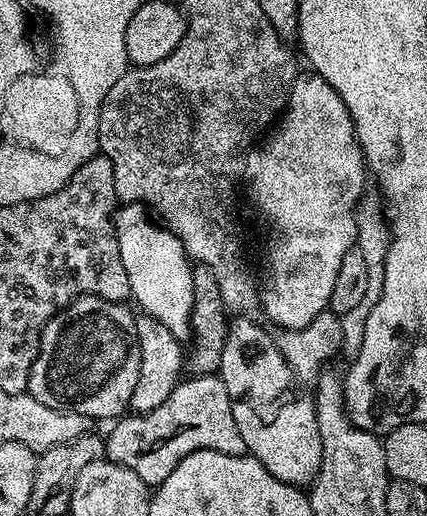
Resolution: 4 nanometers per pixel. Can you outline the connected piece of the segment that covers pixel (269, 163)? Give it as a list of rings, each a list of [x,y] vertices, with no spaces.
[[[311,70],[305,72],[305,76],[304,73],[297,75],[296,81],[292,84],[288,103],[285,104],[278,123],[271,129],[272,137],[261,148],[253,147],[242,160],[243,183],[248,183],[248,192],[252,195],[252,200],[256,203],[257,210],[264,215],[269,230],[272,231],[272,237],[268,240],[268,273],[265,274],[264,284],[262,280],[262,287],[258,292],[258,304],[261,309],[264,307],[265,314],[280,330],[295,330],[310,326],[310,322],[314,322],[314,318],[318,318],[328,308],[330,294],[334,291],[334,277],[338,274],[338,266],[342,266],[342,254],[353,248],[358,240],[358,223],[356,224],[356,216],[352,211],[355,210],[356,203],[364,192],[364,176],[366,177],[364,156],[360,152],[360,143],[356,141],[356,131],[342,98],[338,98],[338,92],[334,90],[334,86],[330,86],[330,82],[326,82],[326,78],[316,75]]]

